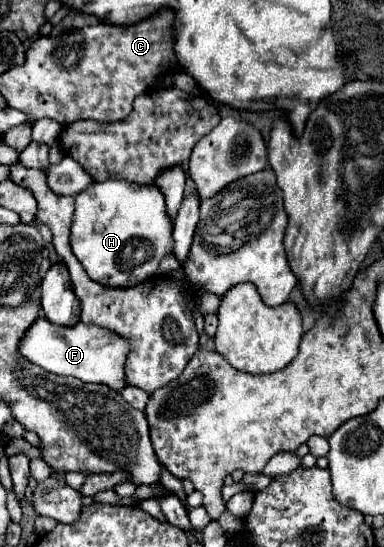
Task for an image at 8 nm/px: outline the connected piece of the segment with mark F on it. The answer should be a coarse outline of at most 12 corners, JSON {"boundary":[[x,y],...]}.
{"boundary":[[38,318],[18,354],[46,372],[122,390],[128,344]]}

